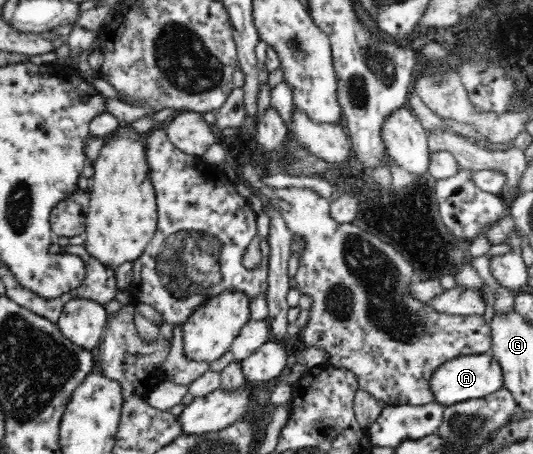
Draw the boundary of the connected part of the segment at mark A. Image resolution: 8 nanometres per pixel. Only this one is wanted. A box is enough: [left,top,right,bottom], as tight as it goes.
[432,353,504,405]

